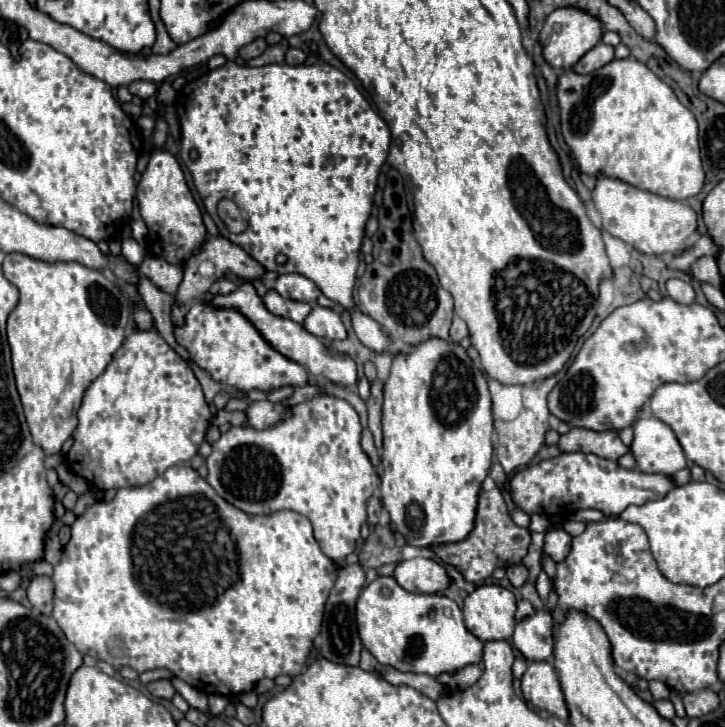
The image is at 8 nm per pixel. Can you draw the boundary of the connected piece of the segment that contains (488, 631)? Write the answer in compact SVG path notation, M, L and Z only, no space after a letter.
M481 585L465 599L465 607L463 607L465 627L483 643L499 641L499 639L509 641L513 635L513 627L515 627L515 609L517 609L515 595L509 589L503 589L499 585Z

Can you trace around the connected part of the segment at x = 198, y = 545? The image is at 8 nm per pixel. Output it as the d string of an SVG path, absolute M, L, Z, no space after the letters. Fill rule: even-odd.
M175 465L169 467L163 475L153 479L151 483L143 487L131 487L131 489L119 489L115 493L115 499L111 503L95 503L91 505L83 515L75 519L71 525L71 541L63 549L63 559L55 567L53 583L55 583L55 607L53 617L63 629L65 637L83 653L91 655L95 659L111 663L115 669L129 665L137 673L165 667L175 673L175 677L183 679L191 687L203 691L203 693L219 693L225 697L239 695L245 691L251 691L257 681L269 677L275 679L277 675L289 675L295 677L301 673L303 665L309 659L309 653L313 649L313 641L319 635L321 619L323 619L323 607L329 597L329 591L337 579L337 565L323 555L319 549L313 529L307 517L295 513L295 511L275 511L271 515L249 515L231 503L227 503L223 497L215 493L215 489L197 475L193 467L187 465ZM121 639L125 645L123 657L115 657L109 651L109 641Z

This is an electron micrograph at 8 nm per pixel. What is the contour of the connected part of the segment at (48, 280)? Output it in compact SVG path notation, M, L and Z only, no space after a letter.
M9 253L3 261L5 277L19 289L19 303L7 319L7 339L11 347L13 375L17 391L23 403L27 425L33 435L33 443L39 445L45 455L59 453L63 443L77 427L77 407L85 389L105 371L113 353L125 339L125 327L129 319L129 299L113 281L114 275L106 270L89 269L81 263L45 263L23 253Z

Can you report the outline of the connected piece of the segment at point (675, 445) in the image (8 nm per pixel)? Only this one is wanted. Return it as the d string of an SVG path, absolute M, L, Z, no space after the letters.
M649 404L639 411L632 428L634 437L630 452L643 473L673 475L687 467L685 453L675 433L669 429L669 425L651 415Z

